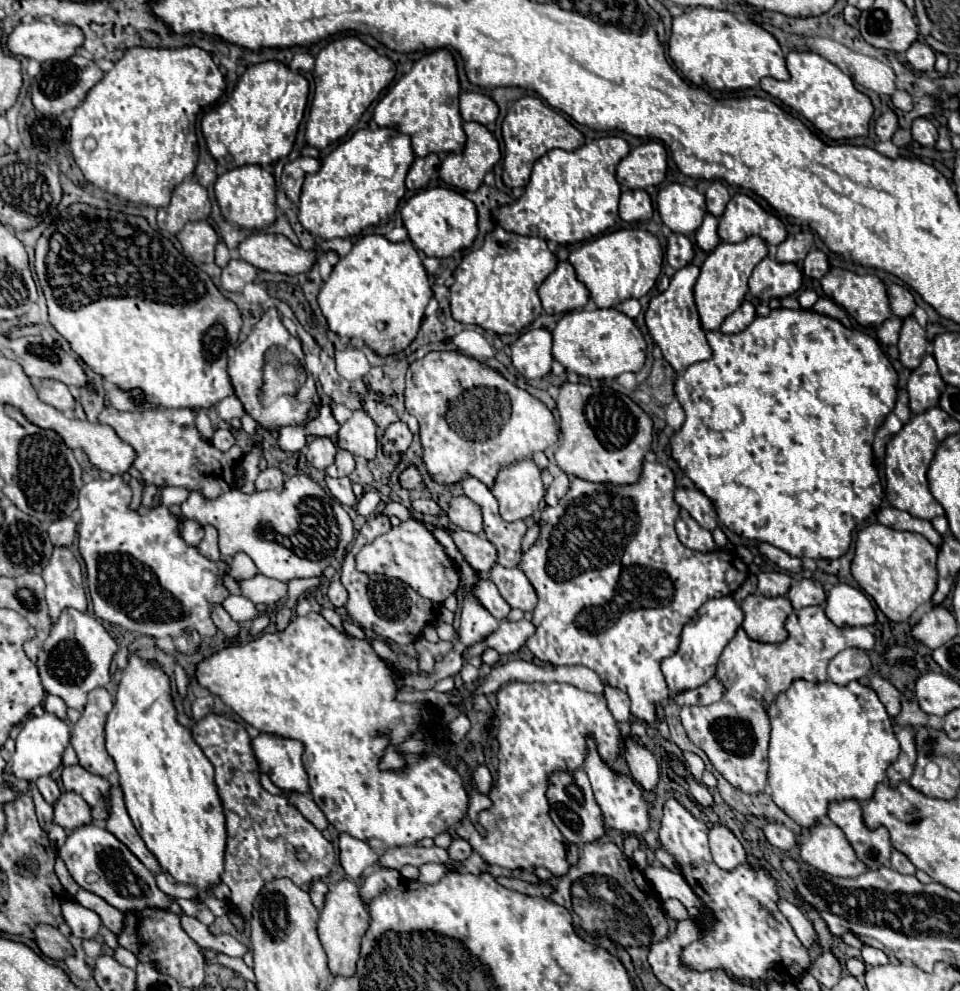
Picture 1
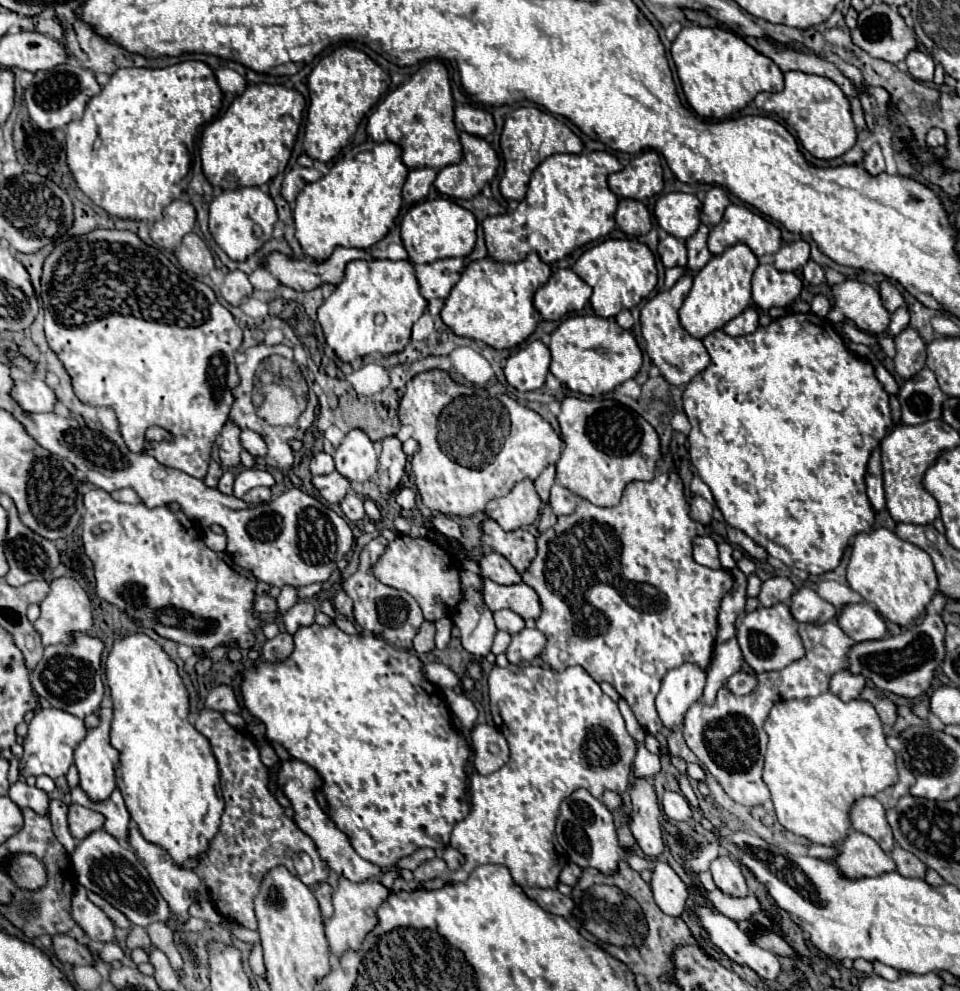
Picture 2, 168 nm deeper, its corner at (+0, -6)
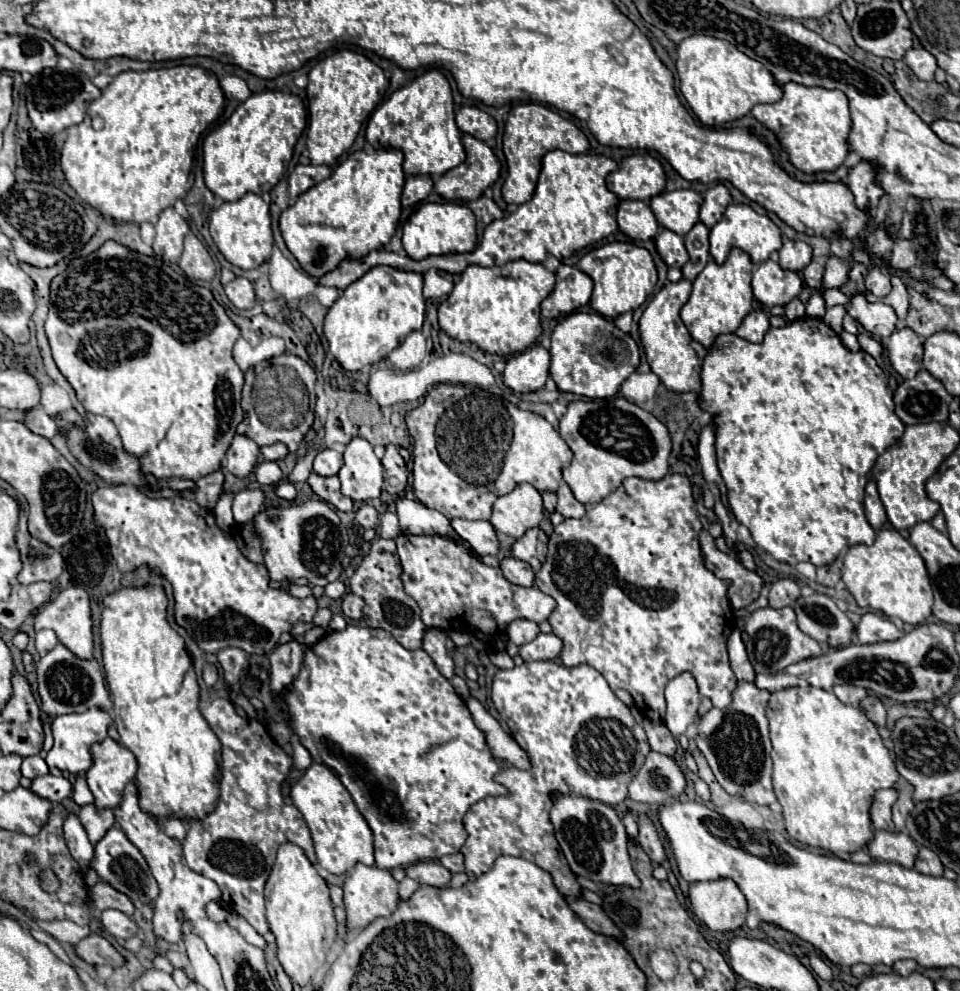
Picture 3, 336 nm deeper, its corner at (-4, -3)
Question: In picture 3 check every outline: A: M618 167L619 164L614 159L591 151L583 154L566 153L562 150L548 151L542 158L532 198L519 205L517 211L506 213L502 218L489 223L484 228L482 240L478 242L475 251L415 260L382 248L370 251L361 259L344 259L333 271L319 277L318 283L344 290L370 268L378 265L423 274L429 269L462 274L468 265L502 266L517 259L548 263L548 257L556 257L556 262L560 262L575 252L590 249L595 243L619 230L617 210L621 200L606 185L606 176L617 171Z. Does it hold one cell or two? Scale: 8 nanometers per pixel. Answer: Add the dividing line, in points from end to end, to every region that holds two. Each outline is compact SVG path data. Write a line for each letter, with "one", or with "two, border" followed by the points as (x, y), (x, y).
A: one

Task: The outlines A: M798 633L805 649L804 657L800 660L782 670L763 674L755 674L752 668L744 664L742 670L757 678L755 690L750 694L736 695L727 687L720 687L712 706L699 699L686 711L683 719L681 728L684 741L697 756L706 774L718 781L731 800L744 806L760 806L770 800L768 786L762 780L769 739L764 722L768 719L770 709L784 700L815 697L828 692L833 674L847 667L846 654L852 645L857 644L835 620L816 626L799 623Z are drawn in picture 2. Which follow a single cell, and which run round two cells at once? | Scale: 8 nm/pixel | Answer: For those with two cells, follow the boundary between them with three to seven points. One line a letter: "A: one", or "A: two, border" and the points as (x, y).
A: one

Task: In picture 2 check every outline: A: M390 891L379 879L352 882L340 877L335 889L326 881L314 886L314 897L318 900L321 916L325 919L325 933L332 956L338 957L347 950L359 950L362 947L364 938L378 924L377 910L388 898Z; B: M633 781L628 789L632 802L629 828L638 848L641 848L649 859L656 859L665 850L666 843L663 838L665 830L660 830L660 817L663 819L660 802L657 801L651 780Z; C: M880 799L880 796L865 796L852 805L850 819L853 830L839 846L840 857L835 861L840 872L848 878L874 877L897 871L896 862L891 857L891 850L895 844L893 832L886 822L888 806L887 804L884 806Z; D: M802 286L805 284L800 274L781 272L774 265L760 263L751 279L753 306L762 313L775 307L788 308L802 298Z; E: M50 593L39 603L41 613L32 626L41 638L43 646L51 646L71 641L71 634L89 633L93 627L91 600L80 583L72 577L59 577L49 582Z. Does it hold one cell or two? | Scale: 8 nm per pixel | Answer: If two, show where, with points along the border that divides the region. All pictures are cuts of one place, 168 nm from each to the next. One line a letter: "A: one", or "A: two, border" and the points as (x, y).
A: two, border (334, 889), (331, 895), (333, 912), (327, 921)
B: one
C: two, border (853, 829), (869, 835), (884, 850), (890, 853)
D: one
E: one

